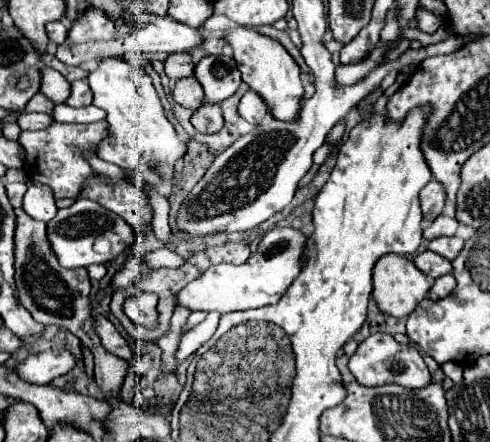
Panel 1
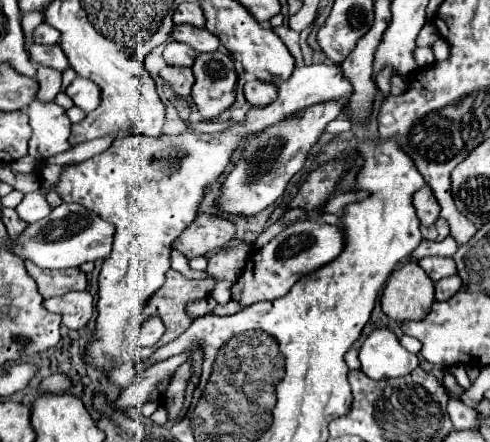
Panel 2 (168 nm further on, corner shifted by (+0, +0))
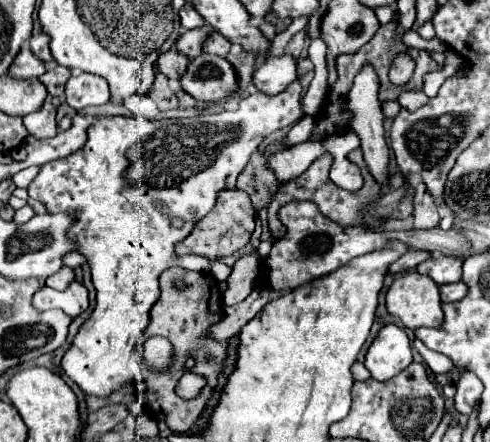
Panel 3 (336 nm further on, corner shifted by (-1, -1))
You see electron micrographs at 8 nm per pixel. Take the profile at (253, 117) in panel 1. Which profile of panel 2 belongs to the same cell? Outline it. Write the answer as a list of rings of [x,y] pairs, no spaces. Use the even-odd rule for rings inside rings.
[[[251,79],[245,83],[245,99],[255,107],[263,107],[263,105],[271,103],[275,97],[277,97],[275,83],[265,83],[259,79]]]

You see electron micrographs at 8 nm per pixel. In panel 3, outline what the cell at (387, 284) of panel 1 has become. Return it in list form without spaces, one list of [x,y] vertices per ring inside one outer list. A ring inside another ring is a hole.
[[[416,270],[398,276],[386,294],[388,312],[410,330],[420,326],[438,328],[444,318],[440,304],[436,282]]]

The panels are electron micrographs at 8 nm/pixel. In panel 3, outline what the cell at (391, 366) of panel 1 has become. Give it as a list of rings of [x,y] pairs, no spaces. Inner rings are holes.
[[[384,326],[366,352],[364,366],[370,370],[374,380],[390,380],[412,364],[412,348],[406,332],[396,326]]]

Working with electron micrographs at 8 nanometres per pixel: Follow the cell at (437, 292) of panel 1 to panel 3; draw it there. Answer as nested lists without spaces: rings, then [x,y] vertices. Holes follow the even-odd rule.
[[[452,282],[452,284],[442,284],[440,286],[440,298],[442,302],[454,302],[454,300],[462,300],[466,296],[466,284],[460,282]]]

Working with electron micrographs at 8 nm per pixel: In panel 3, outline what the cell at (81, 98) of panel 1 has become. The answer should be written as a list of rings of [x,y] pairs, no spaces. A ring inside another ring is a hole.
[[[80,74],[66,82],[66,104],[80,112],[86,106],[100,106],[110,100],[108,82],[100,76]]]

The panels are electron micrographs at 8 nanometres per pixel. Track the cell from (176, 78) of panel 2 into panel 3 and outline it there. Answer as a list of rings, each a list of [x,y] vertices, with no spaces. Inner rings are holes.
[[[168,52],[168,54],[162,54],[158,58],[158,70],[166,76],[166,78],[176,78],[180,80],[188,68],[188,58],[178,54],[178,52]]]

